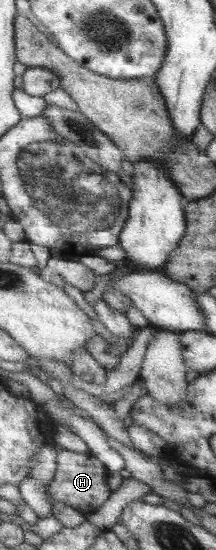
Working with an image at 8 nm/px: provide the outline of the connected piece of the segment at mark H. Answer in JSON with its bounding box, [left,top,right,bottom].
[50,449,112,514]

